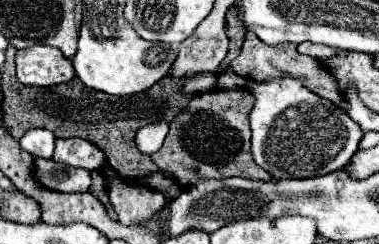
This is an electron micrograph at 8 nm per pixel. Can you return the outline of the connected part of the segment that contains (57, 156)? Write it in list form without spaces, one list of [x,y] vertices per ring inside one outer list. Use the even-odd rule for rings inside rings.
[[[62,138],[62,140],[56,140],[56,150],[54,150],[52,160],[66,164],[66,166],[98,170],[106,162],[106,156],[102,154],[102,150],[98,146],[94,146],[88,140]]]

